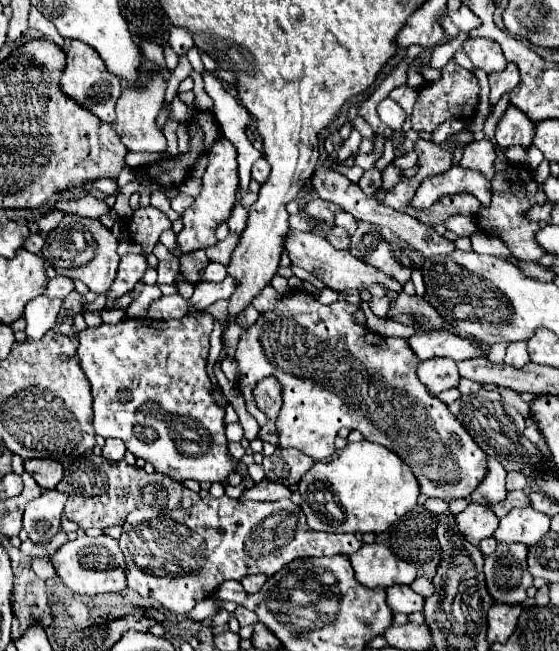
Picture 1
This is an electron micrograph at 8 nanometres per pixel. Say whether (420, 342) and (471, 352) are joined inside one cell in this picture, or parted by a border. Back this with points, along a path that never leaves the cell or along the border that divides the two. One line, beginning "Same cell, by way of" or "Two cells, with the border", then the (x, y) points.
Same cell, by way of (445, 335)

